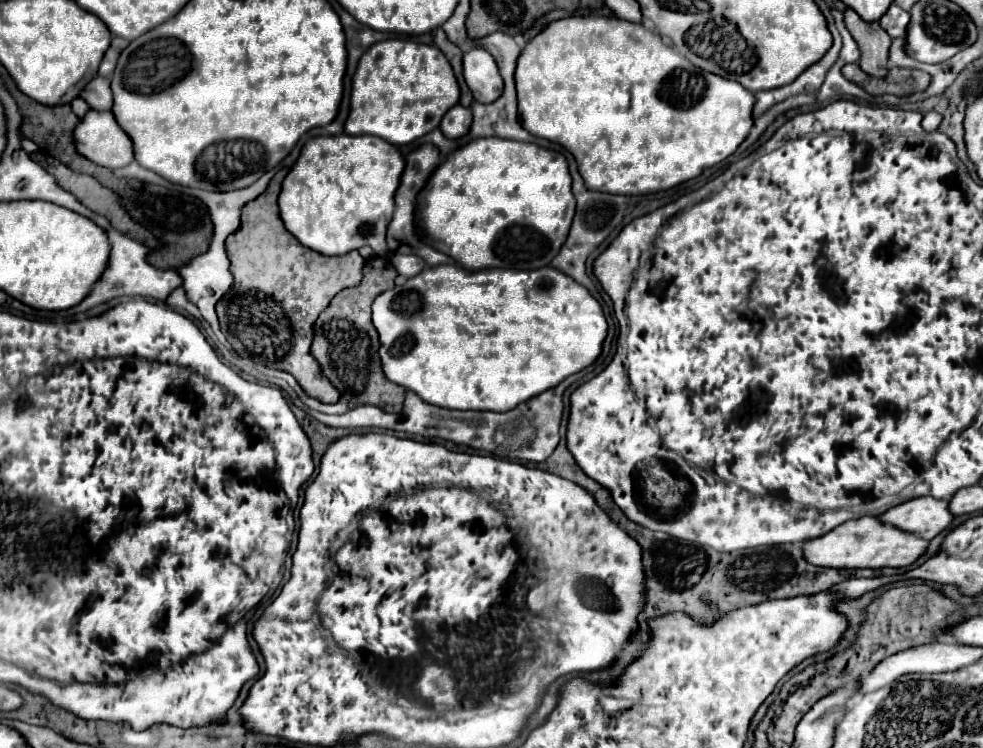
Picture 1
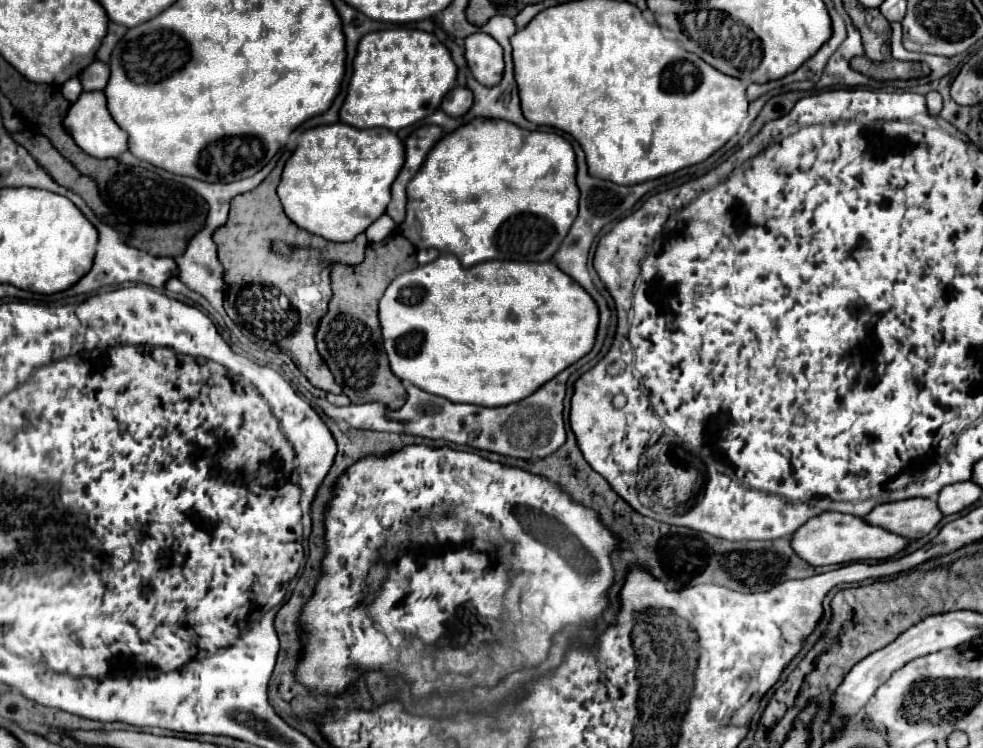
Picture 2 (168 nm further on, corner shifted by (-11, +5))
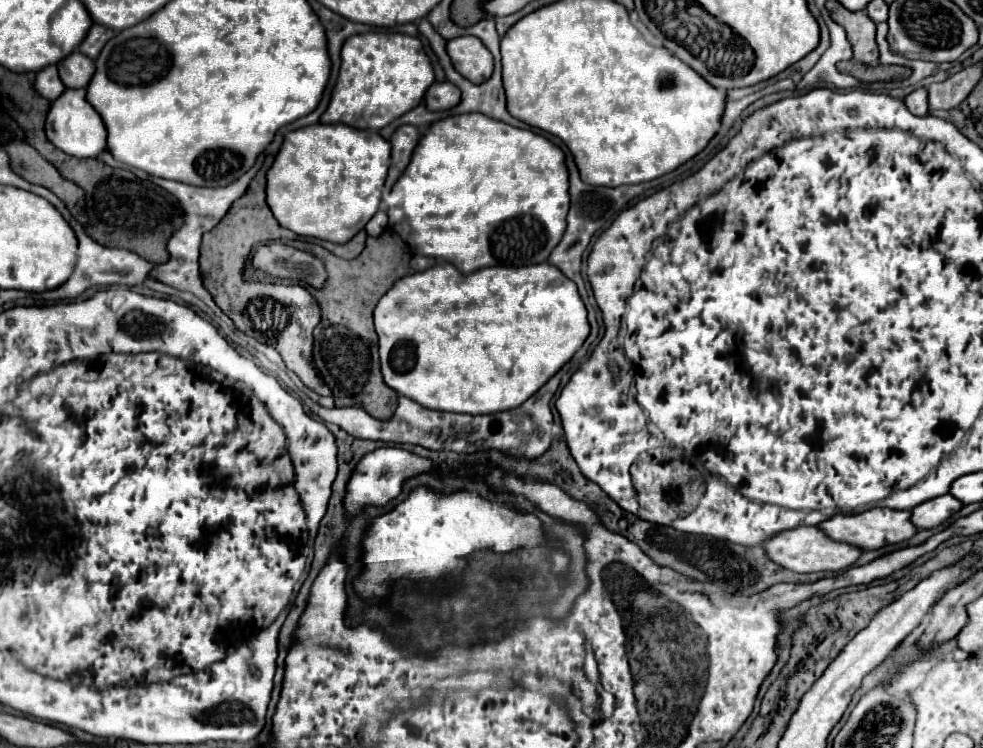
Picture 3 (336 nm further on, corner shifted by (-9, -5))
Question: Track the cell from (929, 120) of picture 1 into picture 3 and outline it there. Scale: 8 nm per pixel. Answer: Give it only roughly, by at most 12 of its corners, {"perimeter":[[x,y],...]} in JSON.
{"perimeter":[[924,87],[906,95],[904,105],[914,115],[928,113],[928,93]]}

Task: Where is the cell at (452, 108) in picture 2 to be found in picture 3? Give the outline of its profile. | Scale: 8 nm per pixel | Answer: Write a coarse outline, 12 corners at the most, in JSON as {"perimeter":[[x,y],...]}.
{"perimeter":[[434,83],[424,105],[430,111],[450,109],[460,91],[454,83]]}

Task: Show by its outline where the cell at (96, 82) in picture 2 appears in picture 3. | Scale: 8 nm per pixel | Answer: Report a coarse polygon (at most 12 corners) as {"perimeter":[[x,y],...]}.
{"perimeter":[[80,51],[56,63],[66,87],[86,87],[94,61]]}

